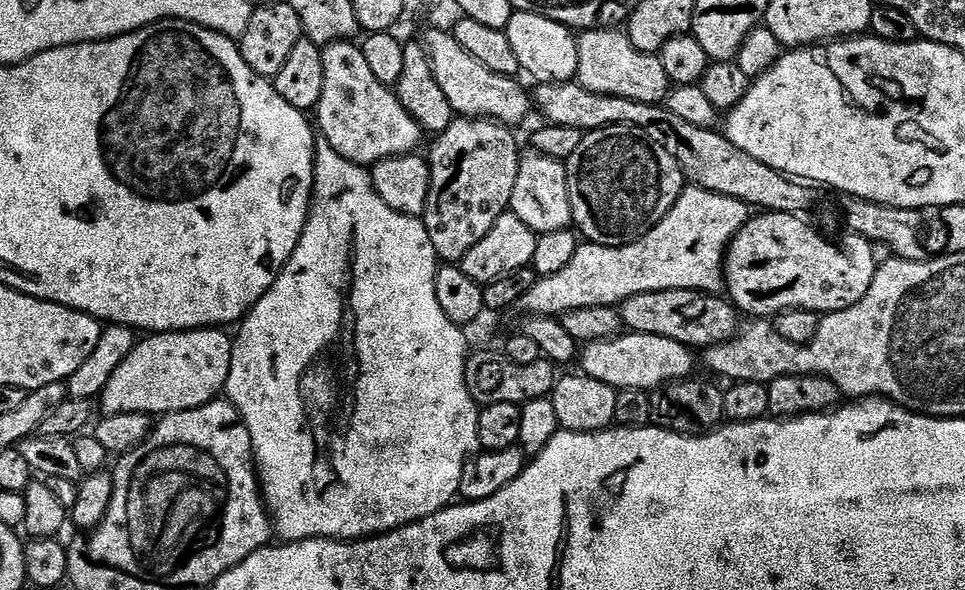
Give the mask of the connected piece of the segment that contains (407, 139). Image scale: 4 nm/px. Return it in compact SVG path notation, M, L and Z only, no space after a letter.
M333 42L323 49L322 94L314 109L314 124L322 137L342 158L361 166L371 166L391 156L417 151L422 137L420 124L400 104L389 85L378 82L366 66L366 58L352 42Z

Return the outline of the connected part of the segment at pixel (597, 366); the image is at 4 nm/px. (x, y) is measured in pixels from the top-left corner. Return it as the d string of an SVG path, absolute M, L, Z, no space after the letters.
M625 331L623 334L610 340L594 340L583 345L584 353L579 353L578 364L582 367L583 375L598 378L598 382L606 382L617 390L651 390L659 384L667 384L669 380L678 380L693 375L693 349L687 344L679 344L670 338L662 338L658 334L642 334L641 332Z

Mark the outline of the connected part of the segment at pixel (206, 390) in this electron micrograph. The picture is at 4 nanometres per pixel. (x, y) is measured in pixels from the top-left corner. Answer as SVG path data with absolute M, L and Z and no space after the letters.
M218 328L148 334L130 350L98 397L105 413L167 414L197 408L217 399L230 374L233 337Z

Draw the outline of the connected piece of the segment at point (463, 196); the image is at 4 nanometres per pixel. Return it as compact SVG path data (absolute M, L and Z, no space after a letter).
M457 115L440 132L435 133L432 149L426 152L429 182L422 217L426 234L434 242L437 257L444 262L458 262L470 246L474 246L491 230L494 222L508 208L514 188L516 170L520 165L513 129L499 120L483 116Z

